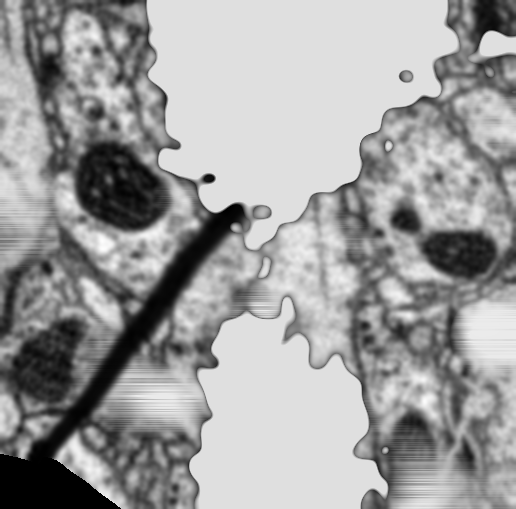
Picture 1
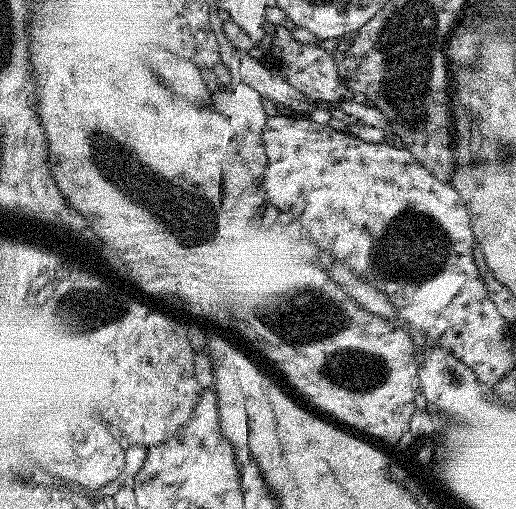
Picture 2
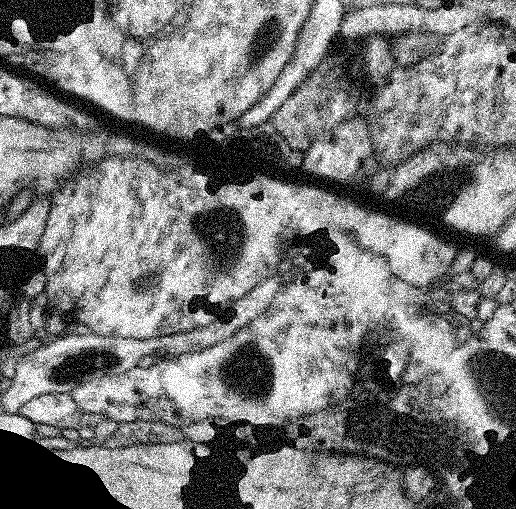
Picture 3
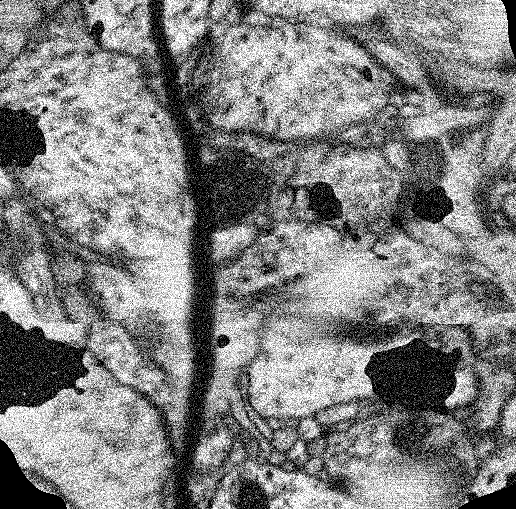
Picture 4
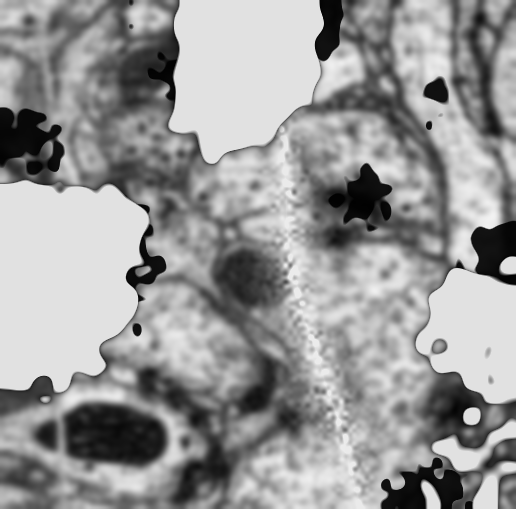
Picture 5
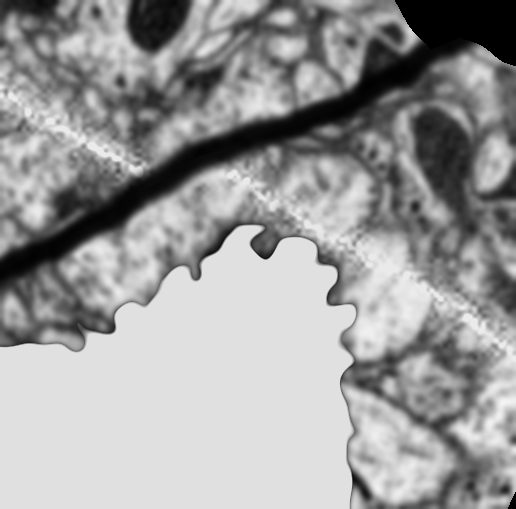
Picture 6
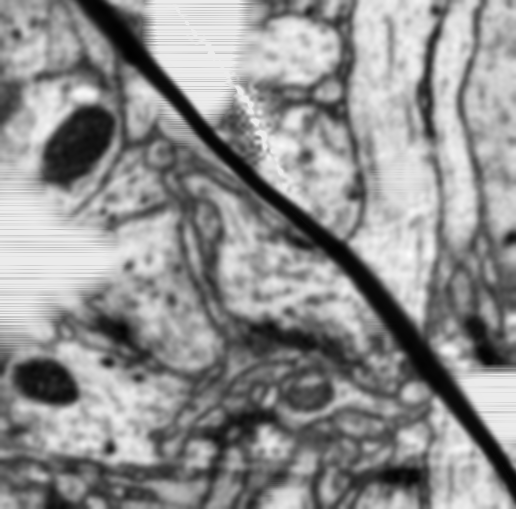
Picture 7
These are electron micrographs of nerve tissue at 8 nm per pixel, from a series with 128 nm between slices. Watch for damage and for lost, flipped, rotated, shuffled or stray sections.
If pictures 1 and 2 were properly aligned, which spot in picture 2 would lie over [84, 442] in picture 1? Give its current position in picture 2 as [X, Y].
[291, 1]

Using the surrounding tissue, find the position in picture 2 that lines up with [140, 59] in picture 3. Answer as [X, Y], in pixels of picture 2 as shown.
[140, 436]

